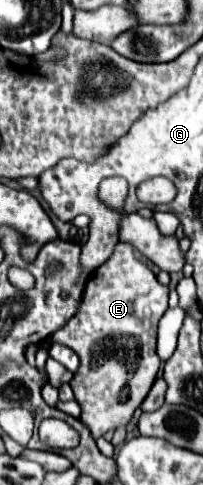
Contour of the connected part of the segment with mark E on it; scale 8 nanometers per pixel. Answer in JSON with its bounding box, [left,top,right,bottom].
[51,242,169,438]

